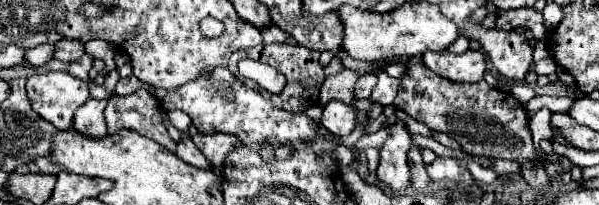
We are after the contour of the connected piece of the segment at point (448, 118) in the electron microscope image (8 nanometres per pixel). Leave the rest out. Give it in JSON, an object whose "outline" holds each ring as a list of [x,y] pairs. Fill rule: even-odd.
{"outline":[[[413,57],[407,61],[407,73],[401,79],[395,105],[415,121],[421,121],[433,131],[441,131],[455,139],[465,153],[487,159],[509,159],[519,163],[521,175],[535,189],[545,187],[549,183],[549,175],[545,173],[545,167],[539,161],[537,149],[531,139],[527,113],[511,93],[493,89],[485,81],[453,83],[427,69],[421,57]]]}

